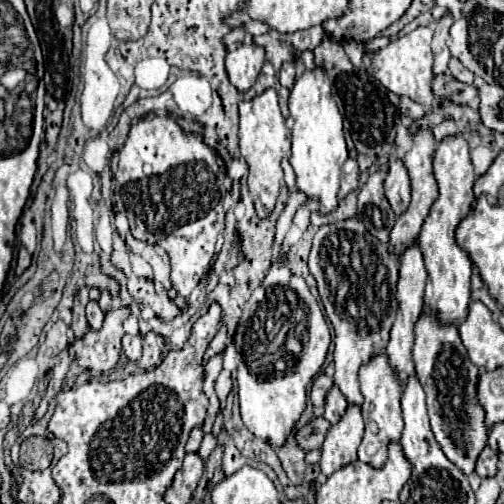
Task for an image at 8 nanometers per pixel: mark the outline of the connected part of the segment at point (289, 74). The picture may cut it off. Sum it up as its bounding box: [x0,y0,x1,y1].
[279,61,295,89]

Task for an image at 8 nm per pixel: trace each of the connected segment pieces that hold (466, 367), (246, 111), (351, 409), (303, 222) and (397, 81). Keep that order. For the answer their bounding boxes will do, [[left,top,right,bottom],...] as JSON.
[[413,311,487,475],[239,87,291,217],[321,405,363,475],[293,205,311,231],[375,27,439,112]]

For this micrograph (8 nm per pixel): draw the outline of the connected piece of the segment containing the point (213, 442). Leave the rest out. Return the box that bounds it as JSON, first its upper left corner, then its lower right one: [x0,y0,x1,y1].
[199,433,217,459]

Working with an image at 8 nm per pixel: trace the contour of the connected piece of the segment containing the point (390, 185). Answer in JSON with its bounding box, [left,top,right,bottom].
[385,159,411,215]

